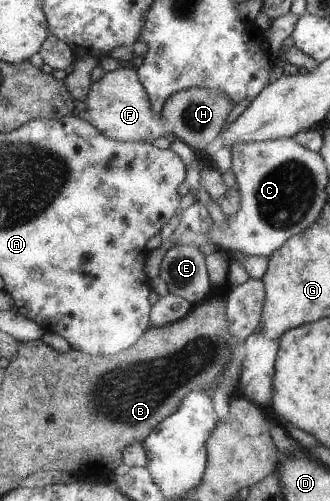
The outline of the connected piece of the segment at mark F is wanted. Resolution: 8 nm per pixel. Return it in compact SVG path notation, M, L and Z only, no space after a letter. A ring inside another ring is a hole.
M120 67L110 71L93 83L89 98L85 101L85 117L103 132L107 138L119 142L155 142L172 131L162 113L153 110L151 97L135 69Z

